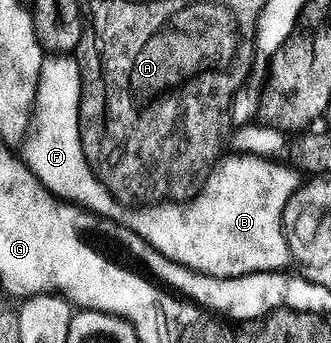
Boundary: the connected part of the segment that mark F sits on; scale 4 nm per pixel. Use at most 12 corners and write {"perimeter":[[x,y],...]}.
{"perimeter":[[72,57],[41,67],[22,158],[57,199],[108,203],[80,136]]}

